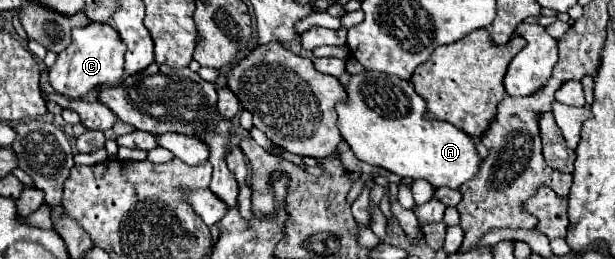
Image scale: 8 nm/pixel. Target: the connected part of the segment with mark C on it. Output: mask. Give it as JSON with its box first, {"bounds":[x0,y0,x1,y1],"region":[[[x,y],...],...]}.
{"bounds":[49,22,127,100],"region":[[[91,22],[85,28],[75,28],[73,42],[59,54],[55,66],[49,68],[49,84],[55,92],[71,100],[79,100],[87,96],[91,90],[115,86],[123,78],[125,50],[127,48],[119,40],[119,34],[109,24]]]}

